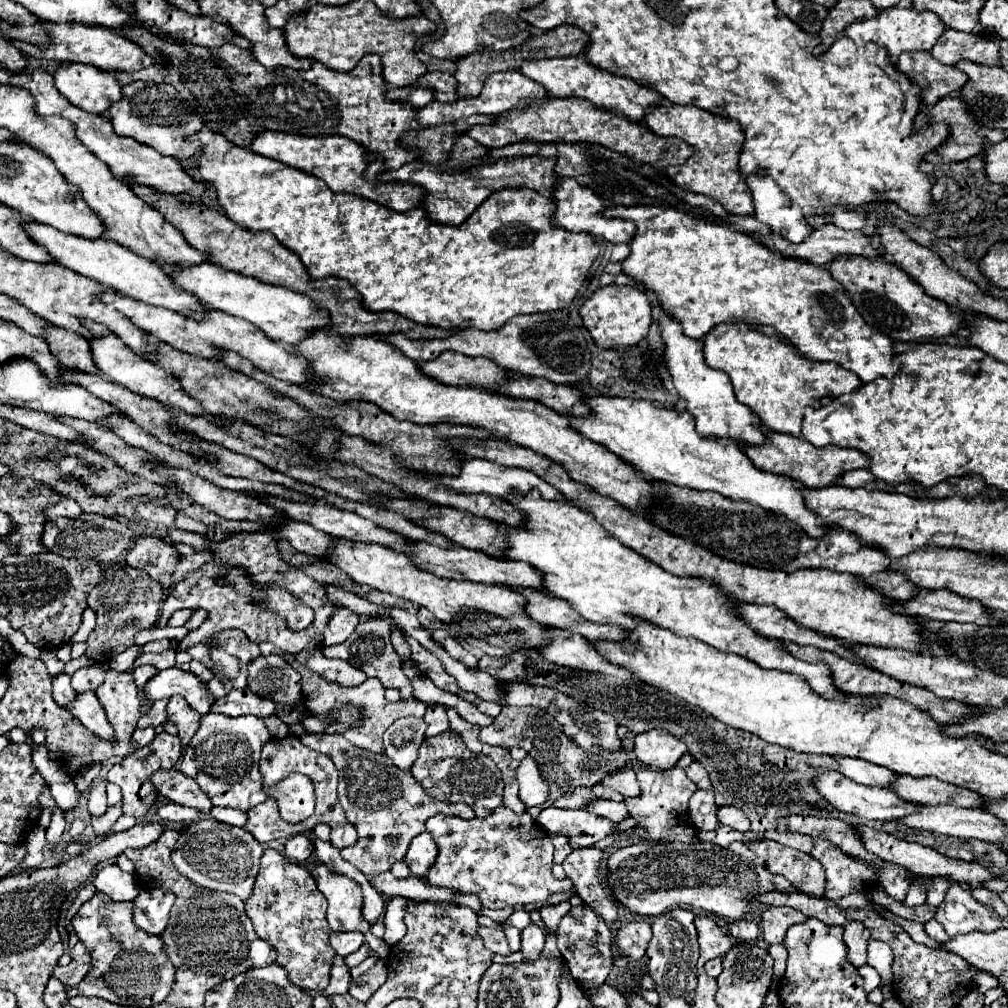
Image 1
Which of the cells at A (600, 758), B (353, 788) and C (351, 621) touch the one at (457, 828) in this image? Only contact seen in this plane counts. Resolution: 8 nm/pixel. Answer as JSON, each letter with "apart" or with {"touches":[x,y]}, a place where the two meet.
{"A":{"touches":[530,815]},"B":{"touches":[448,815]},"C":"apart"}

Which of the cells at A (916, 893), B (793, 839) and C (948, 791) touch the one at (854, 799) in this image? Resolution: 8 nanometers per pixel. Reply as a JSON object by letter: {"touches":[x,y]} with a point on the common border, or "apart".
{"A":"apart","B":"apart","C":{"touches":[904,798]}}

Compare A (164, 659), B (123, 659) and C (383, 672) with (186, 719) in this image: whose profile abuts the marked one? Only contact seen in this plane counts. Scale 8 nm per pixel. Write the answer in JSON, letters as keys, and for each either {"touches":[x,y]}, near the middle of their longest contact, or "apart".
{"A":"apart","B":"apart","C":"apart"}

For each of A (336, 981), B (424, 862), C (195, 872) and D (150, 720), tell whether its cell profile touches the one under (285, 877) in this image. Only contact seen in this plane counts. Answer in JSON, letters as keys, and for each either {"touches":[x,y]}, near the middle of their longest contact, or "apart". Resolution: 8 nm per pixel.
{"A":{"touches":[329,974]},"B":"apart","C":{"touches":[257,874]},"D":"apart"}

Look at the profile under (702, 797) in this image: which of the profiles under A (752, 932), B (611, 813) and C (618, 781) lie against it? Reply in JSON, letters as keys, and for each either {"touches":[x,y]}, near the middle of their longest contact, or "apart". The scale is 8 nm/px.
{"A":"apart","B":"apart","C":"apart"}

